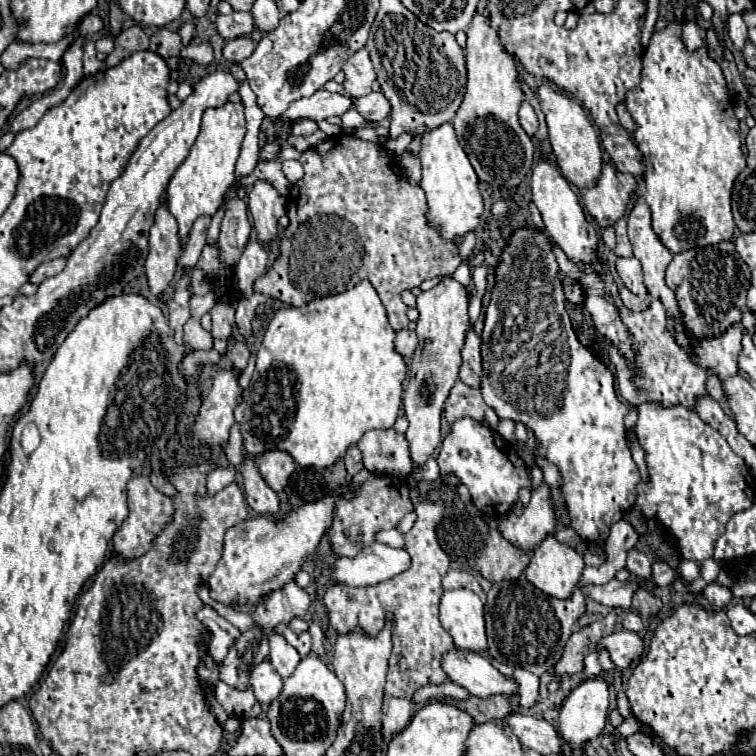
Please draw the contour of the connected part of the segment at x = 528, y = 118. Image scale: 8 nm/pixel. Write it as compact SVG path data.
M523 101L521 103L521 109L519 109L519 123L521 123L521 127L525 129L525 133L529 135L529 137L533 137L533 133L537 131L537 115L535 115L535 111L533 111L533 107L527 103L527 101Z

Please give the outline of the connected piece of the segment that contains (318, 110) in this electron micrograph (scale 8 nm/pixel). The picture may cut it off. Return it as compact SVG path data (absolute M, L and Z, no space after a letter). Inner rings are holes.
M319 89L311 97L303 97L291 103L291 107L287 107L283 115L279 115L279 121L275 119L273 123L275 127L289 127L293 121L299 119L327 119L333 115L343 115L347 109L351 109L351 97Z

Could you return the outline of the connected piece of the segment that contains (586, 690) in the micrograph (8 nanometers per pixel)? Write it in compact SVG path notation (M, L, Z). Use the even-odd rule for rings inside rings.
M587 679L579 683L571 691L571 695L563 701L559 713L559 733L571 747L581 749L583 743L593 741L603 733L607 725L607 713L609 713L609 683L605 679Z

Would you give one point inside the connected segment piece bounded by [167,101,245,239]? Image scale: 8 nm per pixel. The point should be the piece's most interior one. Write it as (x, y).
(196, 190)

